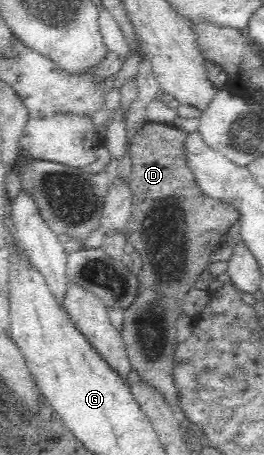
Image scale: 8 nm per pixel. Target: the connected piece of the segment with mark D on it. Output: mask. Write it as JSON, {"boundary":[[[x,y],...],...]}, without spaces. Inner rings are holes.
{"boundary":[[[159,122],[146,123],[132,137],[128,151],[131,158],[130,189],[134,193],[134,204],[130,218],[123,226],[127,242],[135,248],[143,264],[140,270],[140,294],[134,304],[123,312],[121,335],[131,368],[162,391],[179,419],[182,419],[183,412],[177,406],[177,392],[171,372],[173,354],[177,345],[176,321],[182,312],[181,302],[208,266],[210,255],[223,242],[224,234],[240,219],[238,205],[210,197],[198,185],[198,179],[190,169],[189,158],[186,157],[188,138],[189,133],[186,130],[171,123]]]}

